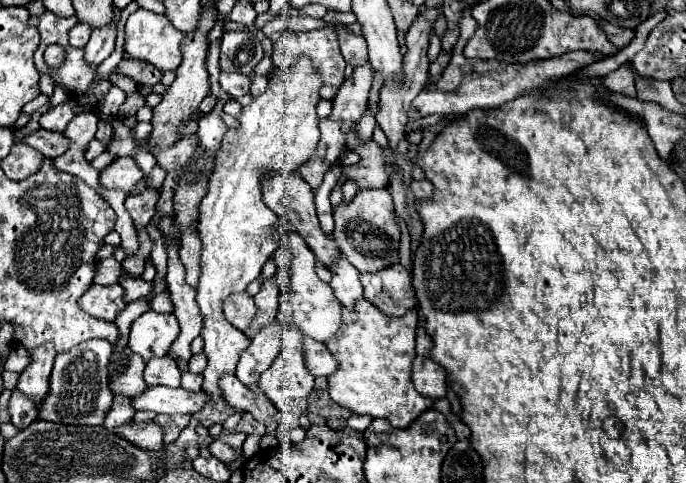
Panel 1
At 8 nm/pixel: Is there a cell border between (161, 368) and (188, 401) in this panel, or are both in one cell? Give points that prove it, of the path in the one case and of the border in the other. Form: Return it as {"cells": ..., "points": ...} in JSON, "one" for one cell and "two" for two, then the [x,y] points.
{"cells":"two","points":[[148,387],[165,386],[177,388],[181,386]]}

